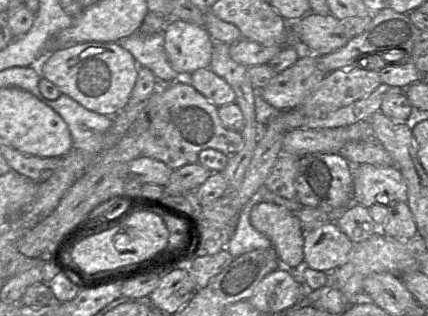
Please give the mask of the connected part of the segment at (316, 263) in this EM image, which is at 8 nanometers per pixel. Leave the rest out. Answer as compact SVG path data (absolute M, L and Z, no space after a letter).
M336 223L304 233L303 238L304 266L325 273L341 266L355 245Z

